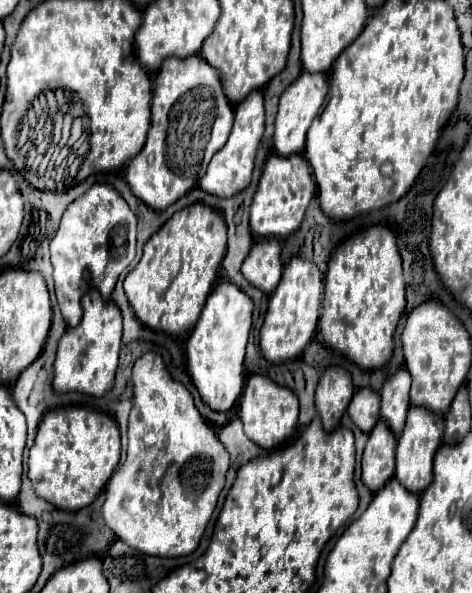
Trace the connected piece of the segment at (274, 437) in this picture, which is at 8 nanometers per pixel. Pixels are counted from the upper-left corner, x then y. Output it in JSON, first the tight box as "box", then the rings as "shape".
{"box":[240,374,298,448],"shape":[[[252,374],[244,386],[240,400],[240,420],[244,422],[246,436],[262,448],[282,446],[292,438],[298,426],[298,398],[290,388],[272,382],[268,376]]]}

